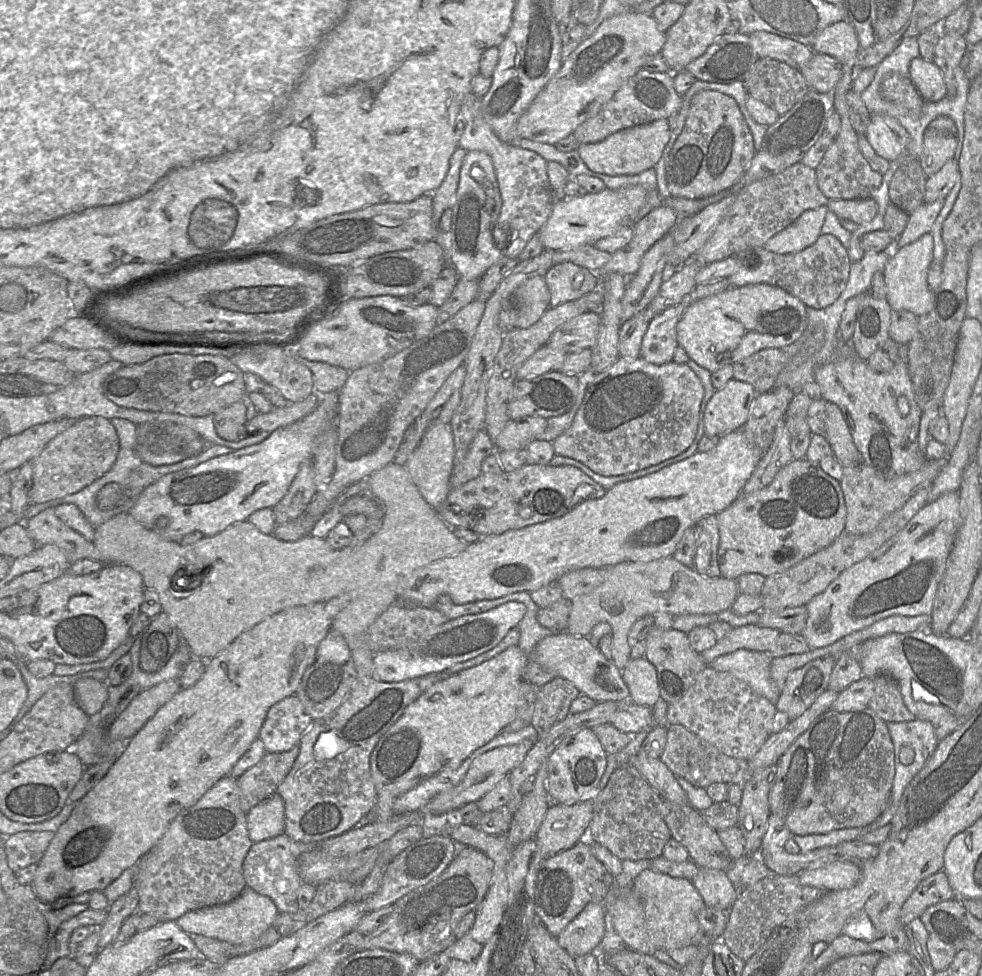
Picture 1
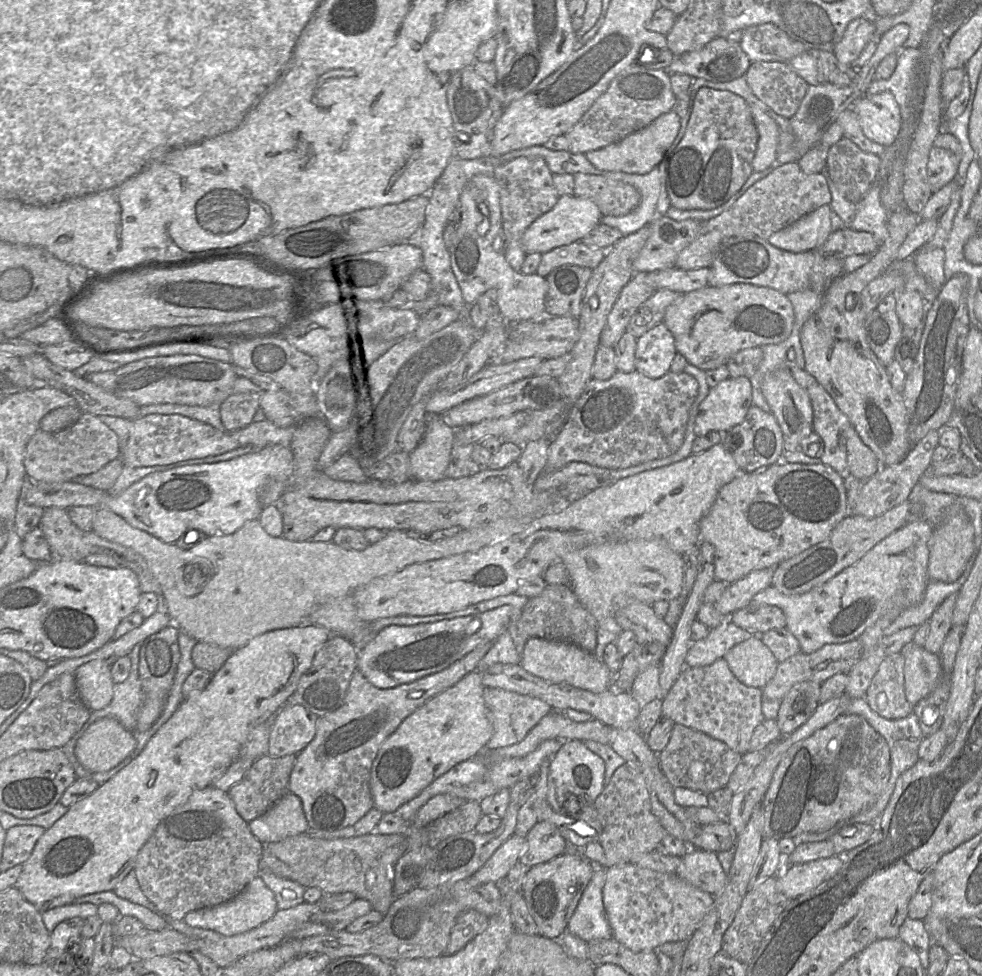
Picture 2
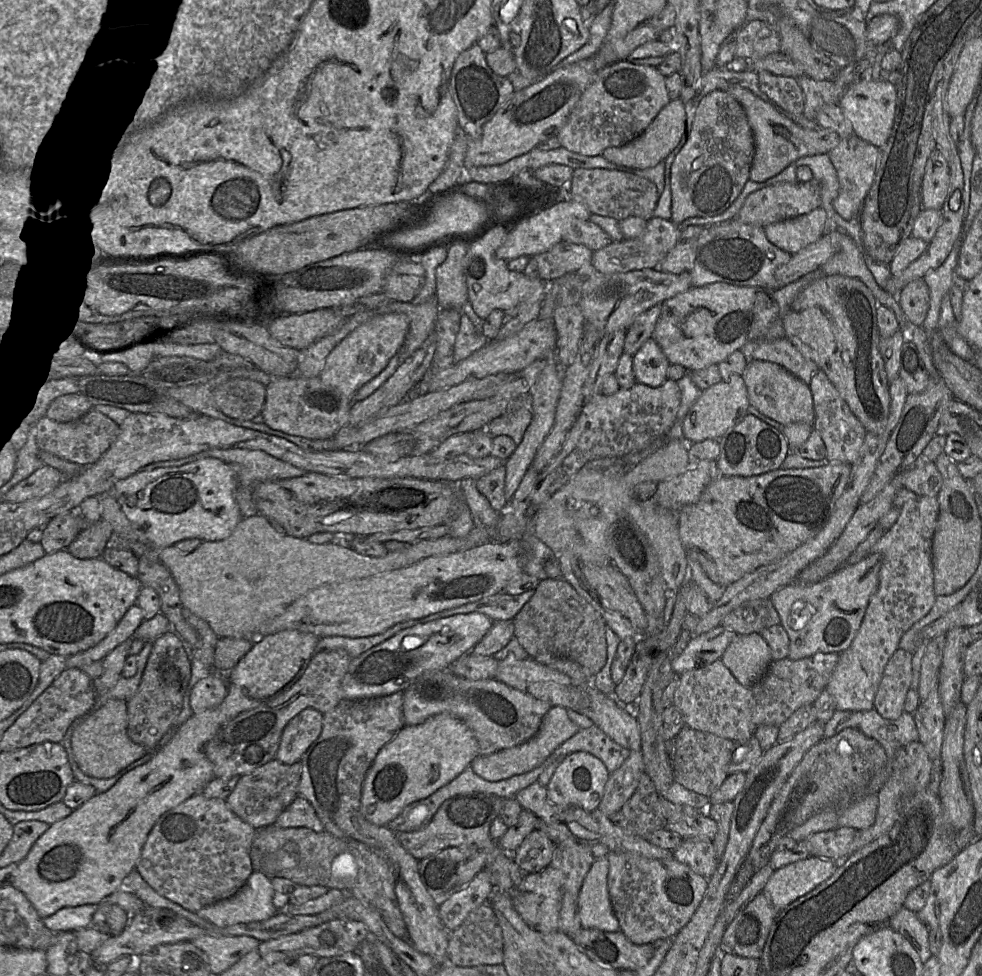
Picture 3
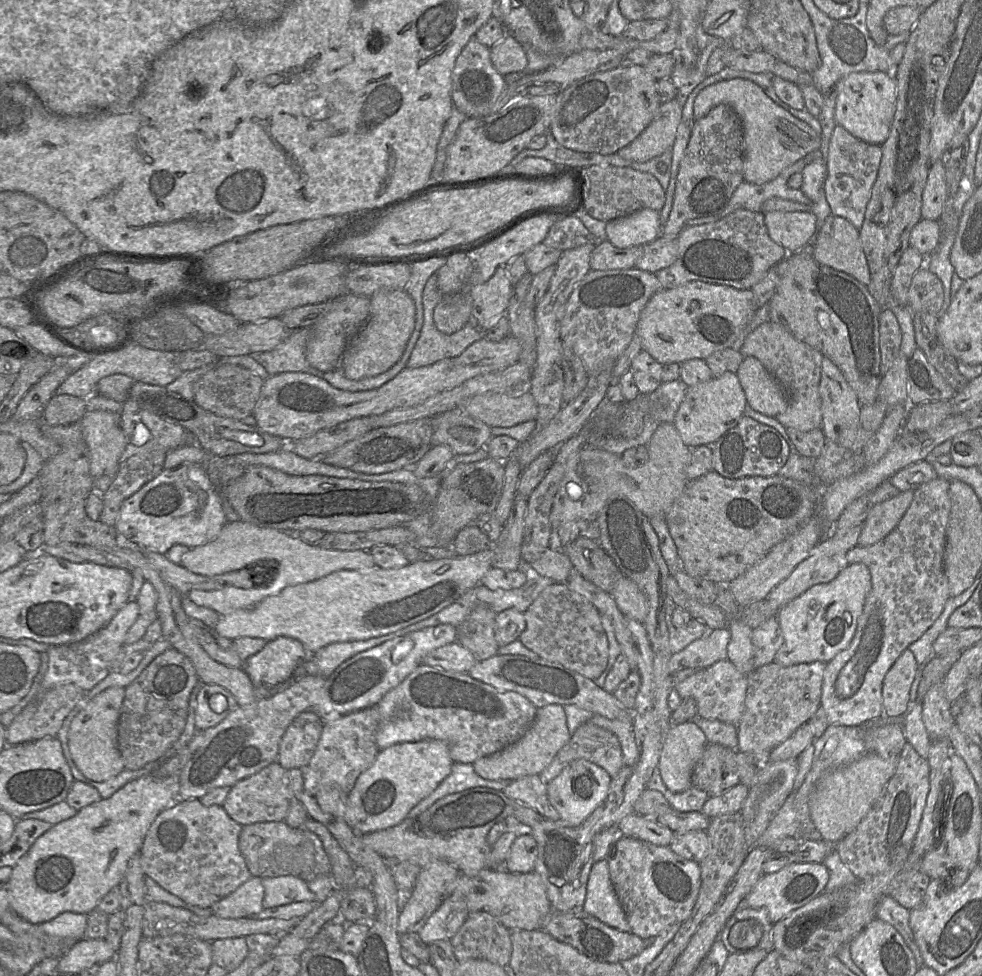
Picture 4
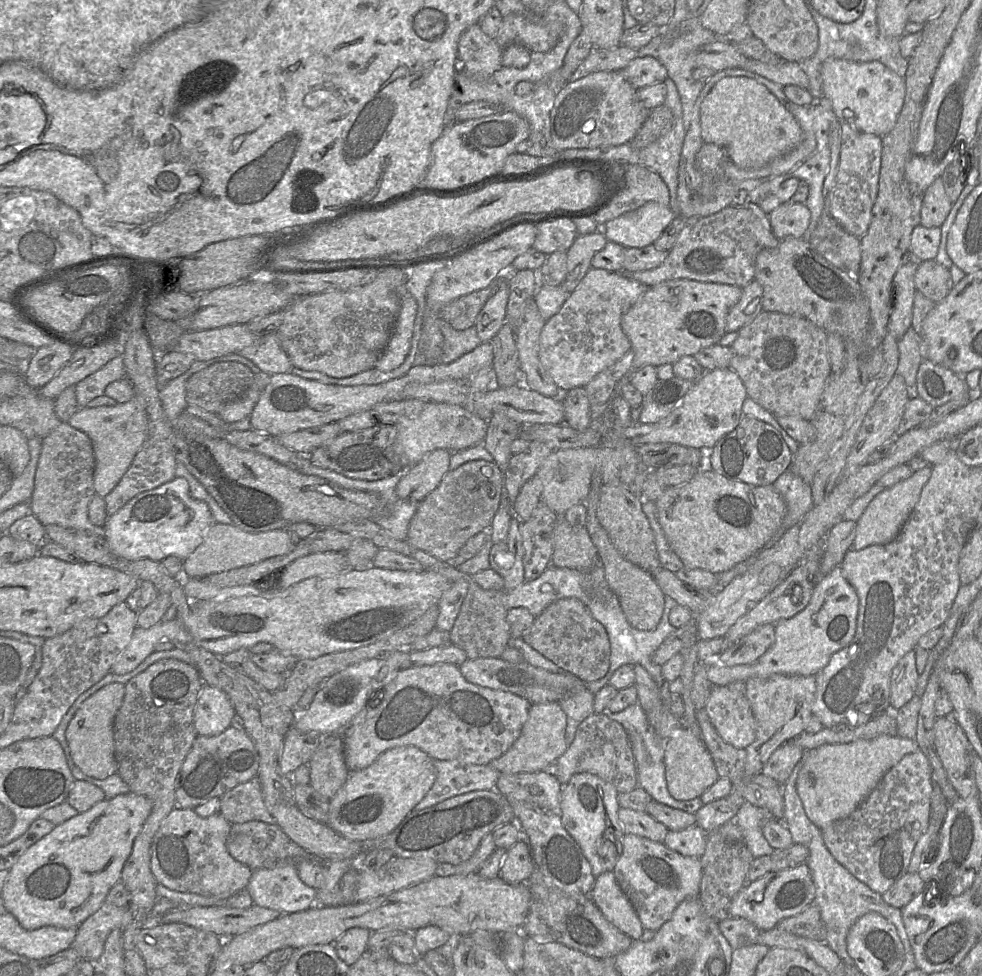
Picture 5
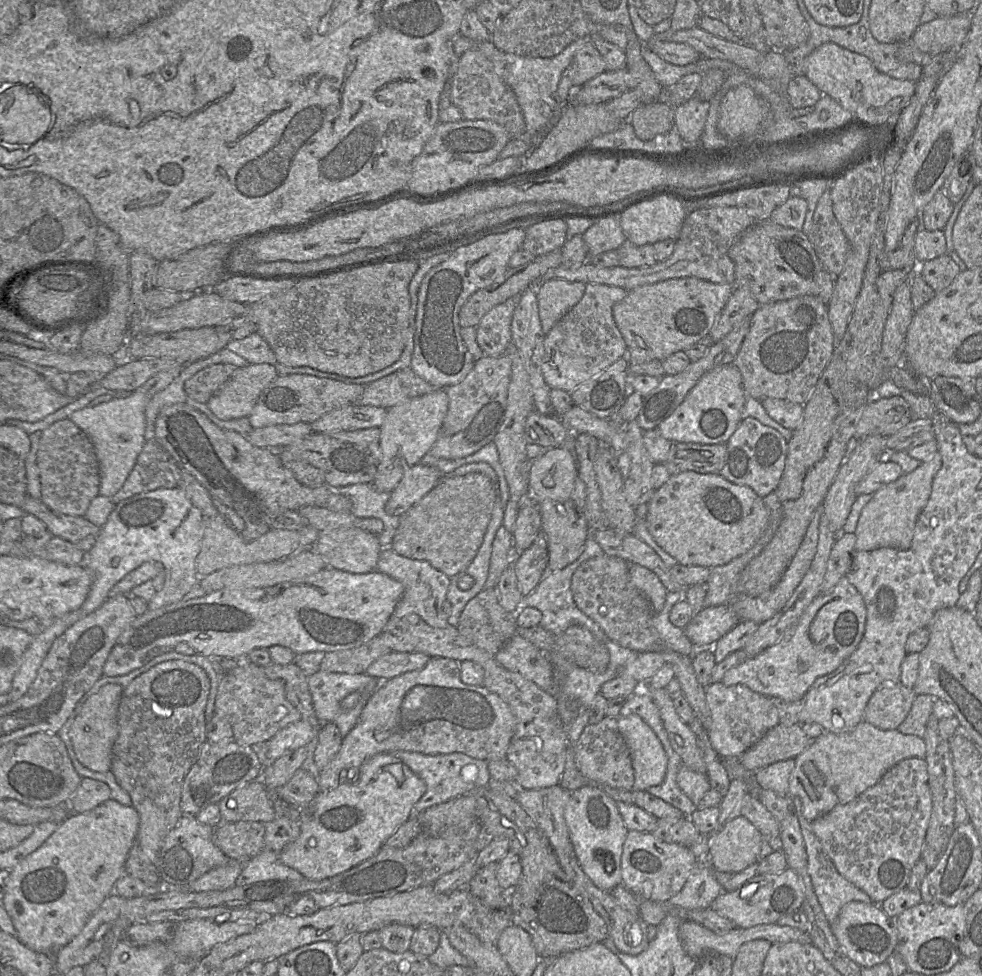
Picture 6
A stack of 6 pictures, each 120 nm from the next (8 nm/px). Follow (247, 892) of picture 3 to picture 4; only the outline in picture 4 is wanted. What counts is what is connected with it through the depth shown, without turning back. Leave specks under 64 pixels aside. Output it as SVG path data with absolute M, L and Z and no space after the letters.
M252 876L234 892L211 906L214 915L224 919L256 916L263 908L264 887L260 877Z

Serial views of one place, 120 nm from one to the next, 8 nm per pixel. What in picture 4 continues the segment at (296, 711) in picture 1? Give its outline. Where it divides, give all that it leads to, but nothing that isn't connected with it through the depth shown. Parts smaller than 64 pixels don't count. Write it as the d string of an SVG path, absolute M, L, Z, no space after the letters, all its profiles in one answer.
M314 710L300 713L286 729L277 762L285 769L306 768L323 731L324 720Z

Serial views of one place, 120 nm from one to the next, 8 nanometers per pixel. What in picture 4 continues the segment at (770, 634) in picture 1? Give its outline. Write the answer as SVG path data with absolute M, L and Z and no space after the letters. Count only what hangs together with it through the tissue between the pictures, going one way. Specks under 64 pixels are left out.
M727 628L709 630L680 652L672 654L668 662L670 674L685 668L704 669L726 658L730 633Z

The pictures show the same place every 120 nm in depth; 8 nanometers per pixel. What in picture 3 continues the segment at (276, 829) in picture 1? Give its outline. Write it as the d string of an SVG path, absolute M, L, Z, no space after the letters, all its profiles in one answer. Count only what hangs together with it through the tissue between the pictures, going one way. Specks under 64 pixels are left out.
M297 796L278 816L273 825L281 828L304 827L315 832L325 831L324 825L317 816L315 809L303 796Z

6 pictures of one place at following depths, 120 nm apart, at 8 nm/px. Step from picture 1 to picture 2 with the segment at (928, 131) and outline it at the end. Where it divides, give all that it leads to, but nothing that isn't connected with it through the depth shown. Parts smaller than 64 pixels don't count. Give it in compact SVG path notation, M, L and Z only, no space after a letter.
M938 134L929 151L927 184L932 193L937 192L955 178L961 158L961 146L952 134Z

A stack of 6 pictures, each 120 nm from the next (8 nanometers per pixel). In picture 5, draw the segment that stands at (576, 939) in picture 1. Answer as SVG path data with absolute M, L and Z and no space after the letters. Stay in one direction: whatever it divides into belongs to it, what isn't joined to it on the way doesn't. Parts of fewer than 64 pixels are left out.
M605 871L595 878L590 899L603 916L622 933L634 941L641 938L644 932L642 923L612 871Z

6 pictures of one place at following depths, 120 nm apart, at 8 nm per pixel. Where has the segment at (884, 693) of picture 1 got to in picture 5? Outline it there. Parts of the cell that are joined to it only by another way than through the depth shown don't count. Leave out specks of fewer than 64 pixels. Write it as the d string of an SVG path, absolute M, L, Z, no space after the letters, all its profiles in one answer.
M913 650L906 653L893 668L890 676L890 708L899 710L915 695L919 674Z

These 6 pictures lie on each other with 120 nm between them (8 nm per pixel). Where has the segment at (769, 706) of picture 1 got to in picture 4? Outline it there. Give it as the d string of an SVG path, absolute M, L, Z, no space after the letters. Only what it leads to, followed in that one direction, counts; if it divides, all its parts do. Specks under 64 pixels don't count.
M723 659L681 682L674 683L673 688L681 698L691 697L696 700L697 715L737 726L744 712L747 676L739 672L729 660Z

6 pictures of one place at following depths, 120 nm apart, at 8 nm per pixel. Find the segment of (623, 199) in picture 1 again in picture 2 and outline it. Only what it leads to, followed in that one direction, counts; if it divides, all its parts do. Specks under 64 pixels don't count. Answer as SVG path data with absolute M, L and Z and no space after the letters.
M561 195L552 209L541 215L525 230L522 247L526 254L543 254L554 248L581 241L601 222L602 216L592 200L575 195Z

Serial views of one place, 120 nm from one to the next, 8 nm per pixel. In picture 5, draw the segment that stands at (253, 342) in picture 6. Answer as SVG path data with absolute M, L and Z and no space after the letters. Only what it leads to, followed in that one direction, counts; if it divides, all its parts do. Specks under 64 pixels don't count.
M278 334L260 335L257 343L245 347L239 354L252 361L261 372L273 375L290 373L293 366L283 350Z

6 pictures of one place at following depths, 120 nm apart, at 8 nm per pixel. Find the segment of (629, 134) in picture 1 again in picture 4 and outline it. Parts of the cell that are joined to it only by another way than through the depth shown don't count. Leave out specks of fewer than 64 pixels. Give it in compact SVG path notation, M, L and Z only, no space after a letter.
M678 99L662 103L652 122L616 153L626 160L646 162L672 148L681 122L682 109Z

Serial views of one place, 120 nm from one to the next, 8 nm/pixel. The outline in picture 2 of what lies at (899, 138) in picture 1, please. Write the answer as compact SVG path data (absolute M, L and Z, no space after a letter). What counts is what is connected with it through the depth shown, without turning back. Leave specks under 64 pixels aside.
M890 92L864 95L851 108L866 138L887 148L895 141L901 126L899 106Z

